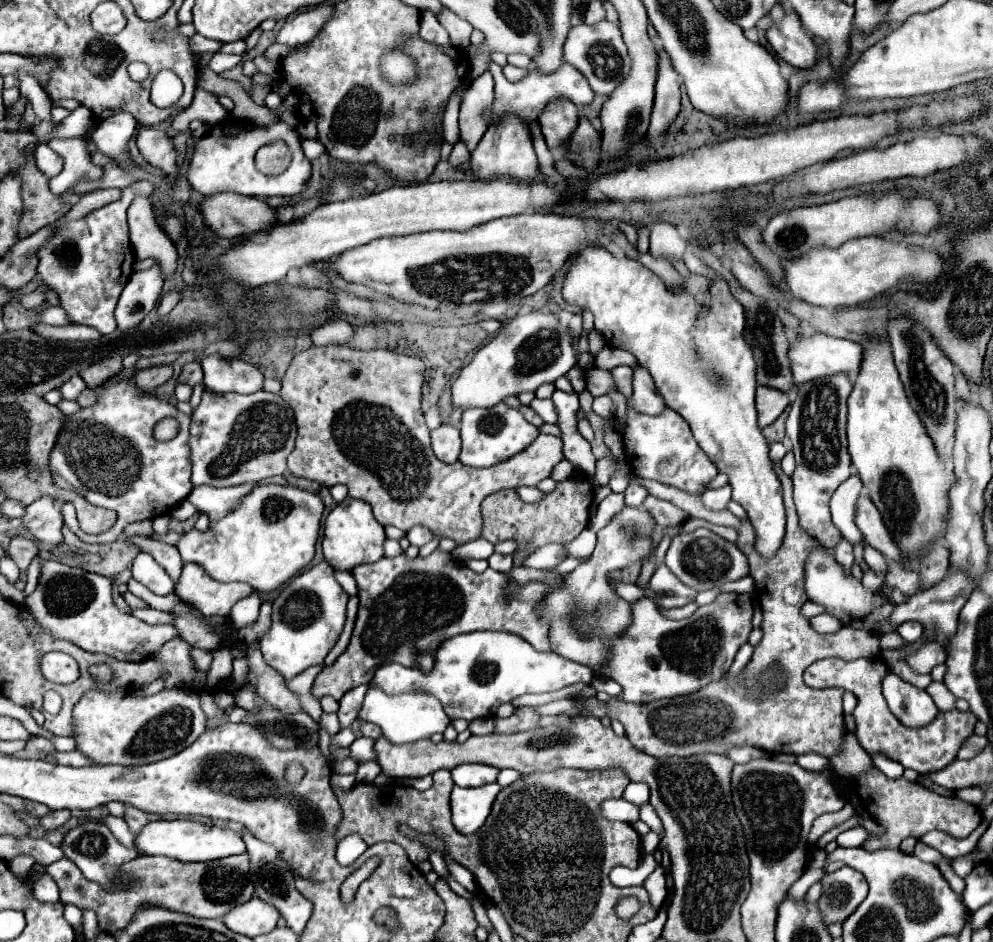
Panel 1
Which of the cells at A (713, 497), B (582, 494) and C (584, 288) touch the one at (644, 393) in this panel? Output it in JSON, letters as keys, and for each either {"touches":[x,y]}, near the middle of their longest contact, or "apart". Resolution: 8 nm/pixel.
{"A":"apart","B":"apart","C":{"touches":[653,382]}}

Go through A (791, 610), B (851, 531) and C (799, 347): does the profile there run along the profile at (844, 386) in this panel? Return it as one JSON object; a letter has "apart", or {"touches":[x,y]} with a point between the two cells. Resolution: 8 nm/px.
{"A":{"touches":[798,515]},"B":{"touches":[830,510]},"C":{"touches":[825,375]}}

